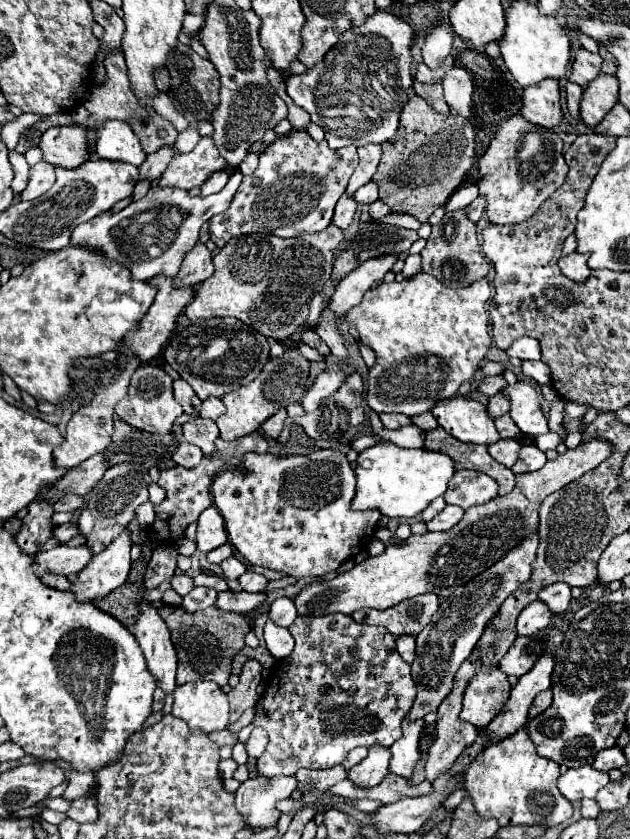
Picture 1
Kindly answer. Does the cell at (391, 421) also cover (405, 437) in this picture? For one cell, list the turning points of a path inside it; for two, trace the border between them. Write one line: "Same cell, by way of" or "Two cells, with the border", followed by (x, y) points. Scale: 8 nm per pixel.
Two cells, with the border (380, 415), (379, 418), (381, 419), (382, 425), (385, 426), (385, 428), (388, 428), (389, 430), (396, 430), (408, 425), (412, 425)

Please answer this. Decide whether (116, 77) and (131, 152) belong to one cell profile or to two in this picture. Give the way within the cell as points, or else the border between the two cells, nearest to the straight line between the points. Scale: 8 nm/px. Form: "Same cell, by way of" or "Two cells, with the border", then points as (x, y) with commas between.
Two cells, with the border (97, 120), (117, 119), (128, 122), (132, 126), (137, 138), (139, 138), (141, 147), (143, 147), (143, 150), (148, 155)

